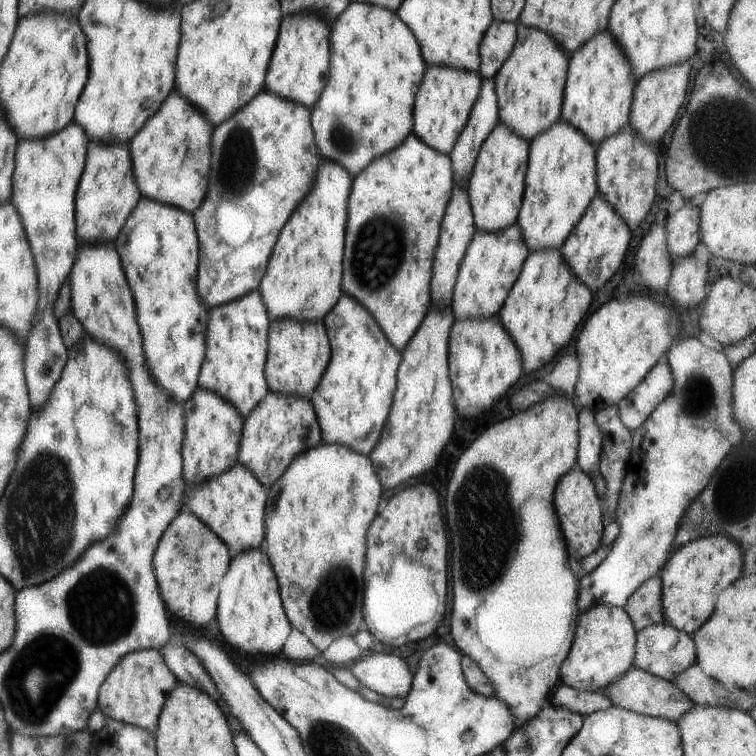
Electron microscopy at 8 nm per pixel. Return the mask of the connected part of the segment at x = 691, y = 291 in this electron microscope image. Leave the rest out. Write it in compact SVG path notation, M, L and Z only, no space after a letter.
M692 254L688 258L682 258L682 260L673 263L670 282L668 282L668 292L680 304L680 307L688 306L688 308L692 308L692 306L699 306L700 302L707 296L707 290L704 288L706 280L708 280L708 265Z

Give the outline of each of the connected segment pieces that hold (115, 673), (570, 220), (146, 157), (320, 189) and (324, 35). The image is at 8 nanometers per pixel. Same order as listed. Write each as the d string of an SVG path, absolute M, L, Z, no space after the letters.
M159 649L136 650L120 658L120 662L102 682L97 707L112 720L138 726L148 730L150 734L155 734L158 728L158 715L166 702L166 696L172 692L176 682L178 682L176 676L166 666Z
M560 119L530 143L524 198L517 218L528 248L561 248L598 194L596 151L580 130Z
M176 90L168 94L158 112L146 120L146 124L130 140L132 172L138 178L140 192L150 200L174 204L186 212L193 213L202 204L210 182L210 142L214 124L196 108L188 98Z
M322 158L316 182L280 230L278 242L260 282L262 298L272 320L300 318L320 322L342 294L342 252L348 220L348 196L352 190L350 172L334 160Z
M296 12L282 18L280 36L264 78L264 90L312 108L328 84L331 26L316 12Z

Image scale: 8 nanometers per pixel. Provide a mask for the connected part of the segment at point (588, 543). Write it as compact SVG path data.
M572 467L568 474L564 474L558 480L554 488L554 509L557 512L566 548L574 565L601 546L602 533L606 525L603 520L602 500L596 492L591 477L580 468Z

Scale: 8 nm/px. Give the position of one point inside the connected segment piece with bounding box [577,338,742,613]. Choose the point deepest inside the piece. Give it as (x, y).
(674, 453)

